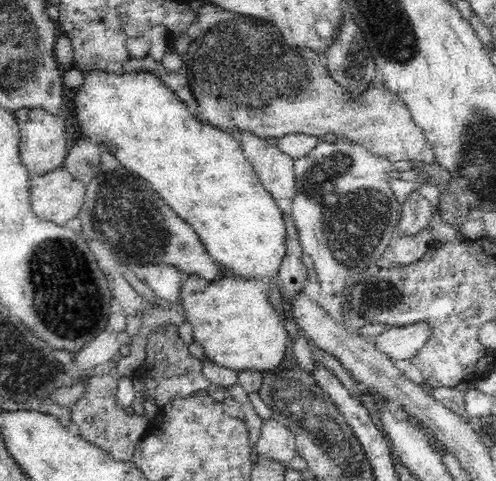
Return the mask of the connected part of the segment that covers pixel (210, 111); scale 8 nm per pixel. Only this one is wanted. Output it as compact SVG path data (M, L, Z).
M206 2L194 20L200 26L200 36L192 42L184 56L188 64L190 90L194 105L191 110L196 120L216 126L223 133L249 132L256 138L275 141L290 133L302 133L322 137L327 132L346 133L350 139L366 147L370 153L394 162L432 162L436 159L434 147L424 131L414 122L410 111L393 92L374 84L362 104L353 104L349 96L343 96L335 82L327 76L324 58L314 52L286 50L282 36L276 28L257 18L242 18Z

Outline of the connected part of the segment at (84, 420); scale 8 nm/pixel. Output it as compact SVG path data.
M115 374L88 376L82 397L74 404L72 423L80 427L79 436L90 444L98 446L112 458L123 461L131 459L135 442L146 432L149 419L142 414L128 414L118 402L120 377Z

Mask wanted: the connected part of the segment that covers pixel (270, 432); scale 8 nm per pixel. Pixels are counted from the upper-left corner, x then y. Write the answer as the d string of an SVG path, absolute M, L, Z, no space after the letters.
M271 417L263 421L258 444L256 444L257 460L260 455L268 453L276 457L284 464L294 456L295 434L288 426Z

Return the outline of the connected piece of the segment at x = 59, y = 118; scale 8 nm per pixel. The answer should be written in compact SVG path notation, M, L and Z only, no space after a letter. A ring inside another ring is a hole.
M42 107L30 110L28 120L21 122L20 157L32 178L64 164L68 154L68 126L69 122L61 109L54 113Z

